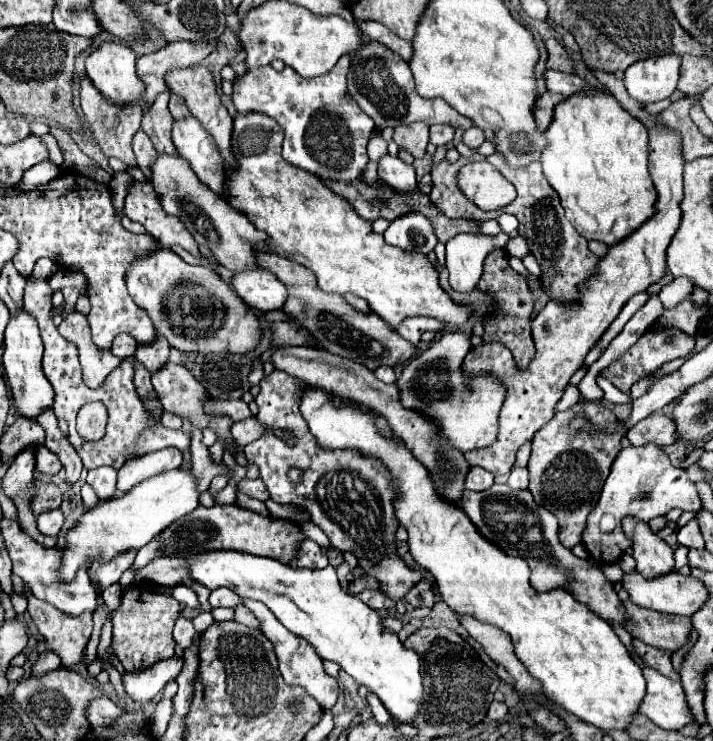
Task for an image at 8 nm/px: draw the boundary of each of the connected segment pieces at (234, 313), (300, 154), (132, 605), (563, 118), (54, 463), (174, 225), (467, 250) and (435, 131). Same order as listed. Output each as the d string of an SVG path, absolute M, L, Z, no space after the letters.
M158 250L130 264L126 284L132 300L148 312L156 332L180 352L248 354L260 344L258 318L208 266L190 266L172 250Z
M342 56L338 64L332 68L332 72L326 72L324 76L318 78L302 78L296 74L296 70L284 66L282 72L276 72L272 66L264 68L254 68L240 76L234 82L234 92L232 92L232 104L240 114L248 112L260 112L268 114L278 122L278 126L284 132L284 142L282 142L282 158L302 170L308 170L310 174L316 174L320 178L330 178L330 180L356 180L362 176L364 166L368 164L368 154L366 154L366 142L374 130L374 120L366 116L354 100L346 96L346 74L350 68L350 56Z
M136 586L124 592L122 604L112 618L112 624L114 624L112 648L126 672L148 668L156 660L174 656L176 642L172 638L172 624L176 622L176 616L180 616L180 610L182 606L176 600L164 594L154 594L144 586Z
M594 88L586 96L570 96L566 102L558 104L554 120L544 136L548 140L548 148L542 152L544 176L558 192L566 218L580 236L614 246L654 214L656 188L648 174L648 132L608 90Z
M36 446L34 448L34 460L36 460L36 470L42 474L58 474L62 470L62 464L54 452L50 452L46 446Z
M145 181L133 185L135 187L130 188L124 200L124 216L140 222L162 246L170 248L172 244L180 244L192 256L200 256L194 236L184 228L184 224L180 224L180 220L168 216L164 208L160 208L160 198L156 196L152 184Z
M500 232L498 236L482 236L482 234L456 234L446 244L446 268L450 272L450 286L456 292L468 294L474 290L482 276L484 258L496 250L504 248L508 242L508 234Z
M430 126L430 144L434 146L444 146L448 142L452 142L454 138L454 130L452 126Z

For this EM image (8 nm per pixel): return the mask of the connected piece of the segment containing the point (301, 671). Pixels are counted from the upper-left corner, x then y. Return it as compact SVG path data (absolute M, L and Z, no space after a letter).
M244 600L244 606L250 608L254 612L254 616L262 622L264 636L274 644L274 650L276 650L276 656L278 656L278 662L280 662L280 672L282 672L286 684L290 684L290 686L302 686L316 702L320 702L322 708L332 708L336 704L336 700L338 700L338 684L336 684L336 678L332 678L332 676L328 676L324 672L322 658L316 656L314 648L310 648L310 644L304 642L302 638L298 638L296 634L288 632L276 620L276 616L272 616L272 612L262 602Z

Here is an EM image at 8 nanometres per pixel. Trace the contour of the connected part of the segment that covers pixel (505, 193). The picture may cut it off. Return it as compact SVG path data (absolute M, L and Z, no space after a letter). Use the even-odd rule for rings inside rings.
M488 162L466 164L458 174L462 192L482 210L498 210L516 198L514 186Z

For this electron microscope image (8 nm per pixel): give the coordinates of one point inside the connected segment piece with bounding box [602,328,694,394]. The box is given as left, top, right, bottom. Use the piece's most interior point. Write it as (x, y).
(651, 350)

